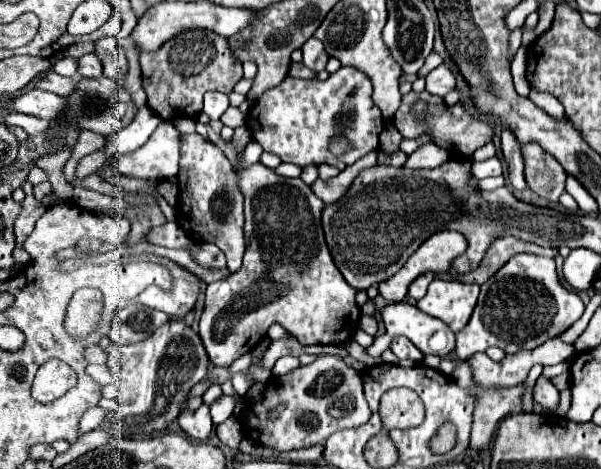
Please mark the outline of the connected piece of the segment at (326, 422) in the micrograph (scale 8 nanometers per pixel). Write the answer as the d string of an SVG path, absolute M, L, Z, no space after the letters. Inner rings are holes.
M319 355L313 363L271 379L265 399L261 403L247 403L247 411L239 419L243 433L253 441L279 451L293 451L325 443L331 433L359 427L369 417L371 409L363 397L359 371L351 369L339 357Z

